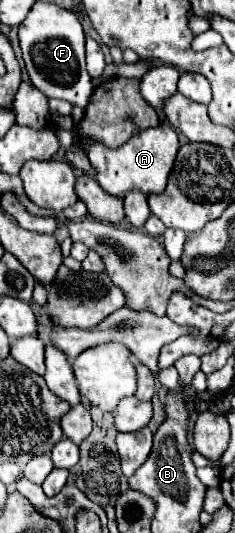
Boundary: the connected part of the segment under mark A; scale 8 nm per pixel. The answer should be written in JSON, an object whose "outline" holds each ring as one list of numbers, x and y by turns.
{"outline":[[162,123,154,129,146,129,140,135,126,141,126,145,118,149,108,149,104,145,88,145,88,159,96,169,96,181,112,195,126,195,128,191,144,191,150,193,162,193,166,189,166,181,170,175,170,169,174,165,176,153,180,149,176,131]]}

